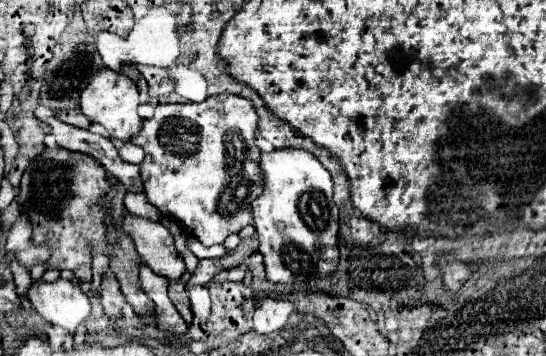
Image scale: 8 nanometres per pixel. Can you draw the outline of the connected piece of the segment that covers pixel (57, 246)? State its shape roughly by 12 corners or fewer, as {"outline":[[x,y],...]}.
{"outline":[[44,149],[20,209],[46,267],[92,281],[110,255],[100,199],[112,183],[84,153]]}

